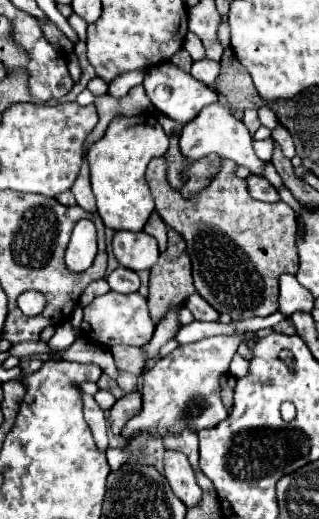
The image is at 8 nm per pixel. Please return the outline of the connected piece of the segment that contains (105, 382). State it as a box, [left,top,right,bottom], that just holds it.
[98,374,124,398]

